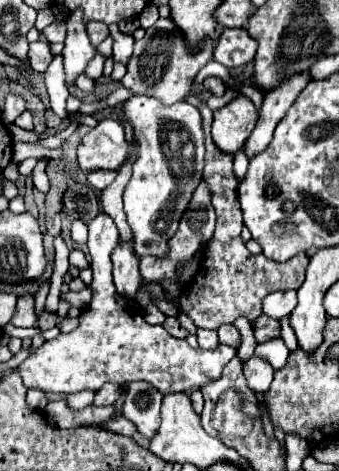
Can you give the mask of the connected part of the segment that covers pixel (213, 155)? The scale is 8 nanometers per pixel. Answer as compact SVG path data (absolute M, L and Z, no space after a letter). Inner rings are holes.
M190 95L186 101L196 105L202 113L202 121L204 121L202 129L206 135L204 137L206 139L204 141L206 143L204 181L212 195L212 205L214 205L218 217L216 217L216 231L204 249L204 263L202 263L202 271L200 271L202 281L192 281L182 291L180 307L196 325L202 325L206 329L218 329L218 325L234 323L234 319L240 315L246 315L250 321L254 321L254 317L262 315L262 297L266 297L268 293L274 293L274 291L300 289L310 259L306 257L306 253L298 253L286 263L276 263L276 261L270 261L268 257L264 257L262 253L252 255L246 249L246 245L240 237L244 221L242 221L240 203L236 199L238 181L232 173L234 155L226 155L220 149L216 149L216 145L210 137L212 111L206 105L202 105L194 95Z

